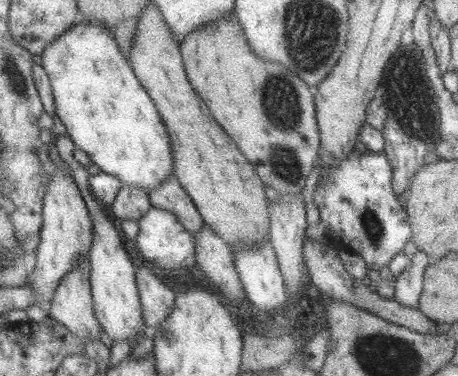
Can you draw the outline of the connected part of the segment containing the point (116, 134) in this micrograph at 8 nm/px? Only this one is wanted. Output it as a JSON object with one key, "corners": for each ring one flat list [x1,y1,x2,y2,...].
{"corners":[[78,19,65,34,41,52,41,65,52,89,56,115,75,148,81,149,104,174,115,175,125,186,137,186,147,195,173,173,173,151,155,104,137,81,128,59,121,54,107,26,95,20]]}

